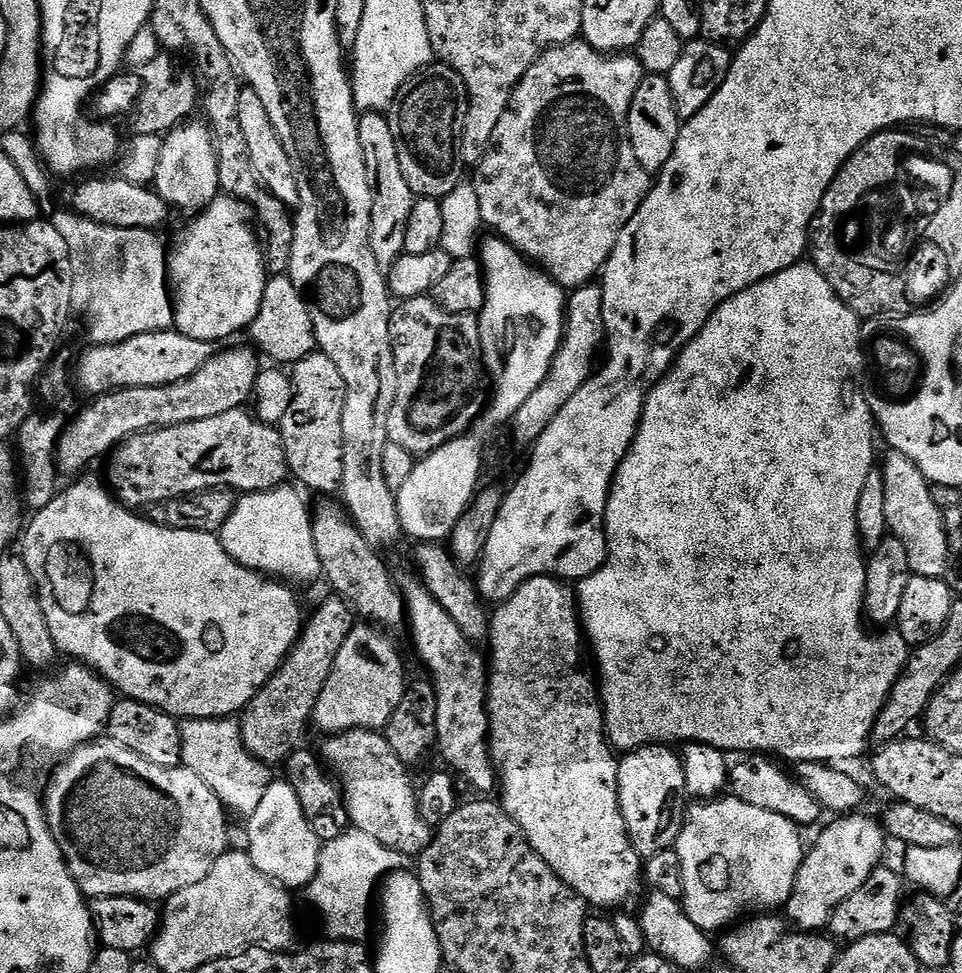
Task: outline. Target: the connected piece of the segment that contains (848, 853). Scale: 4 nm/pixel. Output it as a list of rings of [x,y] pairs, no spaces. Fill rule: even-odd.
[[[844,814],[834,819],[836,821],[829,828],[822,829],[820,837],[805,851],[792,896],[786,905],[787,919],[797,929],[809,934],[827,929],[832,911],[846,902],[846,898],[850,898],[850,894],[854,894],[854,890],[858,890],[858,886],[870,878],[874,869],[881,867],[885,832],[875,821],[873,823],[860,815]]]

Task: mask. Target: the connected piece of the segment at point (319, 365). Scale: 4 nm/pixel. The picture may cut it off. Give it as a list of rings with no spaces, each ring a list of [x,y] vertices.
[[[319,350],[291,365],[290,375],[290,410],[286,410],[278,425],[279,434],[284,439],[289,473],[294,480],[296,476],[297,485],[305,484],[312,492],[339,493],[344,461],[342,414],[346,406],[346,382],[342,382],[338,366]]]

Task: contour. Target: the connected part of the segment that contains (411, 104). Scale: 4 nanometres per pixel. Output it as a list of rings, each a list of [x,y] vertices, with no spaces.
[[[447,66],[437,69],[433,76],[426,77],[417,88],[409,87],[403,93],[399,101],[400,121],[397,119],[394,124],[398,133],[398,162],[416,198],[441,198],[450,194],[465,179],[462,134],[468,113],[468,91],[455,70]]]

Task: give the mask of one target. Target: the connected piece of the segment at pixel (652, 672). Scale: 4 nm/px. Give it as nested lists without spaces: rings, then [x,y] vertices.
[[[801,262],[801,263],[799,263],[799,264],[795,264],[795,265],[794,265],[794,266],[790,266],[790,267],[789,267],[789,268],[787,268],[787,269],[786,269],[786,270],[782,270],[782,271],[781,271],[781,272],[779,272],[779,273],[778,273],[778,274],[774,274],[774,275],[773,275],[773,276],[767,276],[767,278],[765,278],[765,280],[763,280],[763,281],[762,281],[762,282],[758,282],[758,283],[757,283],[757,284],[755,284],[755,285],[754,285],[754,286],[750,286],[750,287],[749,287],[749,288],[747,288],[747,289],[746,289],[746,290],[742,290],[742,291],[741,291],[741,292],[739,292],[739,293],[738,293],[738,294],[734,294],[734,295],[733,295],[733,296],[731,296],[731,298],[729,298],[729,300],[727,300],[727,301],[726,301],[726,302],[722,302],[722,303],[721,303],[721,304],[719,304],[719,306],[718,306],[718,307],[717,307],[717,308],[716,308],[716,309],[715,309],[715,310],[714,310],[714,314],[710,314],[710,318],[709,318],[709,319],[708,319],[708,321],[707,321],[707,322],[706,322],[706,326],[702,326],[702,330],[701,330],[701,331],[700,331],[700,333],[698,333],[698,335],[697,335],[697,336],[695,336],[695,338],[694,338],[694,339],[693,339],[693,340],[692,340],[692,341],[691,341],[691,342],[689,342],[689,343],[688,343],[688,345],[686,345],[686,347],[685,347],[685,348],[684,348],[684,349],[683,349],[683,350],[681,350],[681,351],[680,351],[680,355],[679,355],[679,356],[677,356],[677,357],[676,357],[676,363],[675,363],[675,364],[673,364],[673,365],[672,365],[672,367],[671,367],[671,368],[669,368],[669,369],[668,369],[668,371],[667,371],[667,372],[665,372],[665,373],[664,373],[664,375],[663,375],[663,376],[661,376],[661,377],[660,377],[660,379],[659,379],[659,380],[657,380],[657,381],[655,381],[655,383],[653,383],[653,384],[652,384],[652,385],[651,385],[651,388],[650,388],[650,391],[649,391],[649,392],[648,392],[648,393],[647,393],[647,396],[646,396],[646,399],[645,399],[645,402],[644,402],[644,413],[643,413],[643,414],[642,414],[642,418],[641,418],[641,419],[640,419],[640,429],[639,429],[639,430],[638,430],[638,431],[637,431],[637,432],[636,432],[636,437],[635,437],[635,438],[634,438],[634,442],[633,442],[633,443],[632,443],[632,448],[631,448],[631,450],[629,450],[629,452],[628,452],[628,453],[627,453],[627,454],[626,454],[626,458],[625,458],[625,459],[624,459],[624,460],[623,460],[623,461],[622,461],[622,463],[620,463],[620,468],[619,468],[619,470],[618,470],[618,471],[617,471],[617,472],[616,472],[616,476],[615,476],[615,478],[614,478],[614,479],[613,479],[613,480],[612,480],[612,493],[611,493],[611,494],[609,494],[609,496],[608,496],[608,515],[607,515],[607,517],[606,517],[606,531],[607,531],[607,533],[608,533],[608,560],[607,560],[607,561],[606,561],[606,562],[605,562],[605,564],[603,564],[603,565],[602,565],[602,567],[600,567],[600,568],[599,568],[599,569],[598,569],[598,571],[597,571],[597,572],[596,572],[596,573],[594,573],[594,575],[593,575],[593,576],[591,576],[591,577],[590,577],[590,578],[586,578],[586,579],[585,579],[585,580],[581,580],[581,581],[579,581],[579,584],[578,584],[578,611],[579,611],[579,613],[580,613],[580,615],[581,615],[581,617],[582,617],[582,628],[583,628],[583,631],[584,631],[584,632],[585,632],[585,633],[586,633],[586,636],[587,636],[587,639],[588,639],[588,640],[589,640],[589,641],[590,641],[590,648],[591,648],[591,651],[592,651],[592,648],[593,648],[593,650],[594,650],[594,651],[596,651],[596,664],[597,664],[597,666],[598,666],[598,667],[600,667],[600,676],[599,676],[599,672],[598,672],[598,695],[599,695],[599,697],[600,697],[600,699],[601,699],[601,701],[602,701],[602,703],[603,703],[603,706],[604,706],[604,727],[605,727],[605,729],[606,729],[606,735],[607,735],[607,737],[608,737],[608,739],[609,739],[609,741],[611,741],[611,743],[612,743],[612,744],[613,744],[613,745],[615,745],[615,747],[616,747],[616,748],[617,748],[617,749],[620,749],[620,748],[624,748],[624,749],[620,749],[620,750],[635,750],[635,749],[637,749],[637,748],[639,748],[639,747],[641,747],[641,746],[647,746],[647,745],[649,745],[649,744],[663,744],[663,745],[665,745],[665,746],[676,746],[676,743],[678,743],[678,744],[677,744],[677,745],[679,745],[679,744],[680,744],[680,743],[681,743],[681,742],[691,742],[691,743],[694,743],[694,744],[712,744],[712,745],[714,745],[714,747],[715,747],[715,748],[718,748],[718,749],[720,749],[720,751],[721,751],[721,752],[723,752],[723,753],[725,753],[725,754],[731,754],[731,752],[740,752],[740,753],[736,753],[736,754],[771,754],[771,755],[772,755],[772,756],[773,756],[773,757],[776,757],[776,756],[781,756],[781,758],[782,758],[782,759],[784,759],[784,760],[800,760],[800,761],[796,761],[796,762],[836,762],[836,761],[832,761],[832,760],[852,760],[852,759],[854,759],[854,758],[855,758],[855,756],[858,756],[858,755],[860,755],[860,754],[861,754],[861,753],[862,753],[862,752],[863,752],[863,750],[864,750],[864,746],[865,746],[865,745],[866,745],[866,744],[867,744],[867,743],[868,743],[868,744],[869,744],[869,742],[870,742],[870,741],[871,741],[871,740],[872,740],[872,727],[873,727],[873,726],[874,726],[874,725],[876,725],[876,719],[877,719],[877,718],[878,718],[878,714],[879,714],[879,713],[880,713],[880,711],[882,711],[882,710],[883,710],[883,708],[884,708],[884,703],[885,703],[885,702],[886,702],[886,700],[887,700],[887,698],[888,698],[888,695],[889,695],[889,694],[890,694],[890,692],[891,692],[891,690],[892,690],[892,687],[893,687],[893,686],[895,686],[895,684],[896,684],[896,679],[898,679],[898,677],[899,677],[899,676],[902,676],[902,675],[904,675],[904,667],[905,667],[905,666],[906,666],[906,662],[907,662],[907,661],[908,661],[908,657],[909,657],[909,655],[910,655],[910,645],[908,645],[908,644],[907,644],[907,643],[906,643],[906,641],[904,641],[904,639],[903,639],[903,638],[901,638],[901,637],[900,637],[900,633],[899,633],[899,632],[897,632],[897,631],[895,631],[895,630],[888,630],[888,631],[889,631],[889,632],[888,632],[888,633],[886,633],[886,634],[885,634],[885,636],[871,636],[871,634],[870,634],[870,633],[868,633],[868,632],[867,632],[867,630],[866,630],[866,629],[864,629],[864,624],[865,624],[865,625],[866,625],[866,609],[865,609],[865,606],[864,606],[864,591],[865,591],[865,590],[866,590],[866,570],[867,570],[867,569],[868,569],[868,565],[867,565],[867,563],[866,563],[866,556],[865,556],[865,553],[864,553],[864,552],[863,552],[863,551],[862,551],[862,545],[861,545],[861,543],[860,543],[860,535],[859,535],[859,534],[858,534],[858,497],[859,497],[859,496],[860,496],[860,495],[861,495],[861,494],[862,494],[862,486],[866,486],[866,474],[870,474],[870,470],[871,470],[871,469],[872,469],[872,467],[873,467],[873,466],[874,466],[874,465],[875,465],[875,464],[876,464],[876,463],[877,463],[877,460],[876,460],[876,436],[877,436],[877,440],[878,440],[878,425],[877,425],[877,423],[876,423],[876,421],[875,421],[875,419],[874,419],[874,408],[873,408],[873,405],[871,405],[871,406],[870,406],[870,405],[868,405],[868,400],[867,400],[867,398],[866,398],[866,397],[864,397],[864,392],[863,392],[863,390],[862,390],[862,389],[860,389],[860,384],[859,384],[859,382],[858,382],[858,381],[856,381],[856,379],[858,379],[858,378],[859,378],[859,376],[860,376],[860,375],[862,375],[862,374],[863,374],[863,372],[864,372],[864,352],[863,352],[863,350],[862,350],[862,349],[860,349],[860,324],[862,324],[862,320],[861,320],[861,317],[859,317],[859,316],[857,316],[857,315],[856,315],[856,313],[855,313],[855,312],[852,312],[852,311],[851,311],[851,310],[850,310],[850,309],[849,309],[849,308],[847,308],[847,307],[846,307],[846,306],[845,306],[845,304],[843,304],[843,303],[842,303],[842,301],[840,301],[840,299],[839,299],[839,298],[838,298],[838,294],[837,294],[837,293],[836,293],[836,291],[834,291],[834,289],[832,289],[832,287],[831,287],[831,286],[830,286],[830,282],[826,282],[826,278],[825,278],[825,277],[824,277],[824,276],[823,276],[823,275],[822,275],[822,273],[820,273],[820,272],[819,272],[819,270],[818,270],[818,269],[816,269],[816,266],[815,266],[815,264],[813,264],[813,263],[811,263],[811,262]]]

